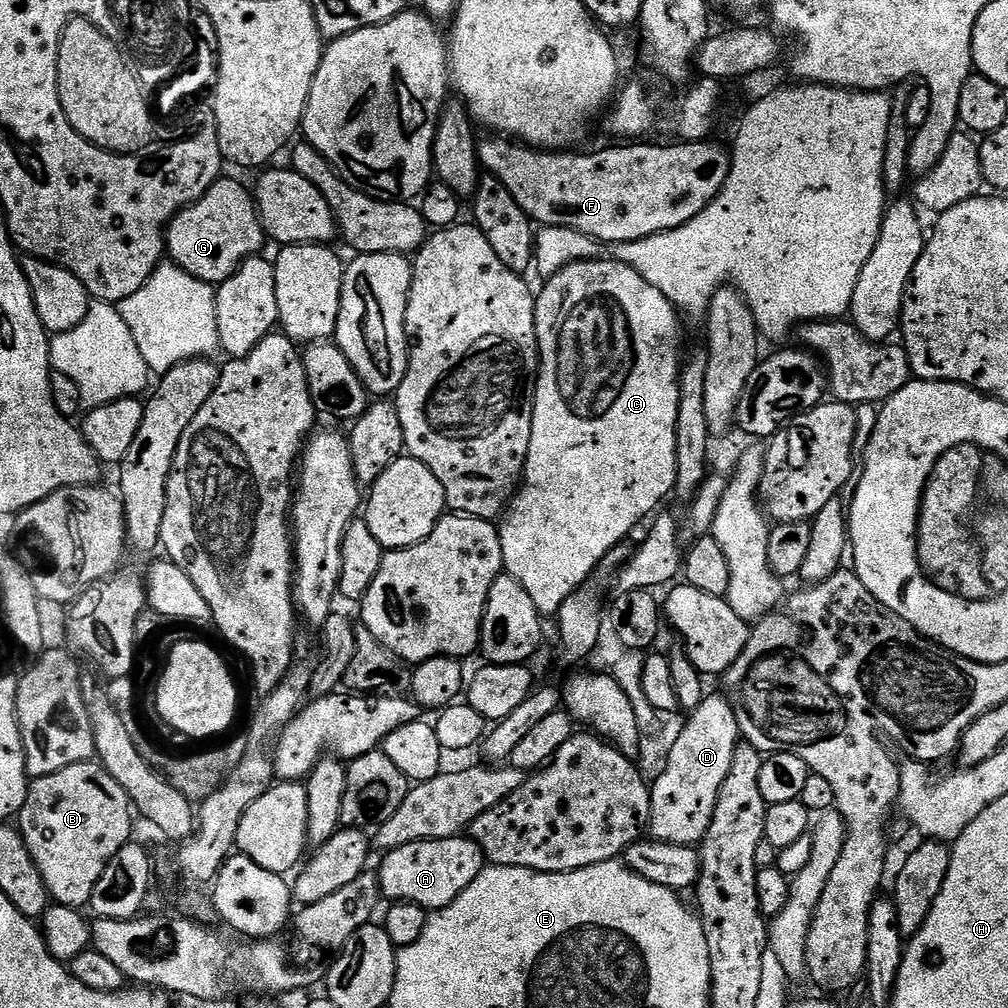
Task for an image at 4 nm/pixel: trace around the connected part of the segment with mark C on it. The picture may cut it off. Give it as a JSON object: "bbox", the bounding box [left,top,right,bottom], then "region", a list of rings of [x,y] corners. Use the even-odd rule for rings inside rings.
{"bbox":[499,258,682,618],"region":[[[607,258],[579,260],[558,270],[558,274],[547,277],[543,283],[544,289],[536,296],[536,341],[540,351],[540,370],[536,377],[536,397],[532,400],[530,450],[524,463],[522,483],[503,513],[504,524],[501,523],[499,529],[504,572],[522,582],[522,590],[526,590],[526,594],[536,600],[541,614],[552,618],[560,611],[562,602],[568,595],[574,594],[593,579],[602,558],[606,558],[606,554],[610,554],[614,546],[629,539],[627,536],[631,534],[632,527],[639,520],[647,521],[657,511],[655,508],[667,496],[673,495],[676,486],[676,423],[680,401],[682,351],[680,352],[681,317],[678,309],[668,301],[666,294],[662,294],[662,290],[654,290],[654,286],[650,286],[650,282],[646,282],[646,278],[638,274],[638,270],[622,262]]]}

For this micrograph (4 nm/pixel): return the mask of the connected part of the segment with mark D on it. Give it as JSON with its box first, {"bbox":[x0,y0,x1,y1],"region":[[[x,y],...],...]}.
{"bbox":[650,694,742,846],"region":[[[724,694],[705,695],[704,701],[692,712],[687,713],[686,719],[688,721],[685,722],[684,729],[677,734],[676,741],[673,742],[672,749],[664,760],[664,769],[661,770],[660,777],[656,781],[653,779],[650,784],[652,790],[650,836],[653,840],[661,840],[667,844],[696,846],[703,840],[714,818],[714,806],[718,802],[722,782],[726,782],[726,774],[730,774],[734,750],[736,745],[741,743],[742,733],[735,712]]]}

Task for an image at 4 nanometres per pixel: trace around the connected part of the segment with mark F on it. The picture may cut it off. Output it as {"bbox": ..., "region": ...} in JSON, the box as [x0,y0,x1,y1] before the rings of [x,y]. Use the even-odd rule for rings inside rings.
{"bbox":[476,134,732,245],"region":[[[488,134],[488,137],[481,139],[476,146],[476,152],[480,156],[480,163],[485,173],[496,176],[514,196],[515,202],[522,210],[540,226],[562,226],[570,230],[578,230],[590,238],[600,241],[601,245],[617,244],[618,242],[634,242],[647,236],[653,236],[659,232],[669,232],[675,228],[681,228],[690,218],[702,214],[706,206],[722,190],[726,178],[730,174],[732,158],[727,147],[719,148],[708,140],[694,140],[691,142],[679,142],[680,144],[668,144],[663,148],[660,144],[644,144],[648,142],[628,142],[625,148],[604,148],[601,152],[584,152],[579,156],[576,150],[541,150],[531,146],[525,146],[515,139],[499,134]]]}

